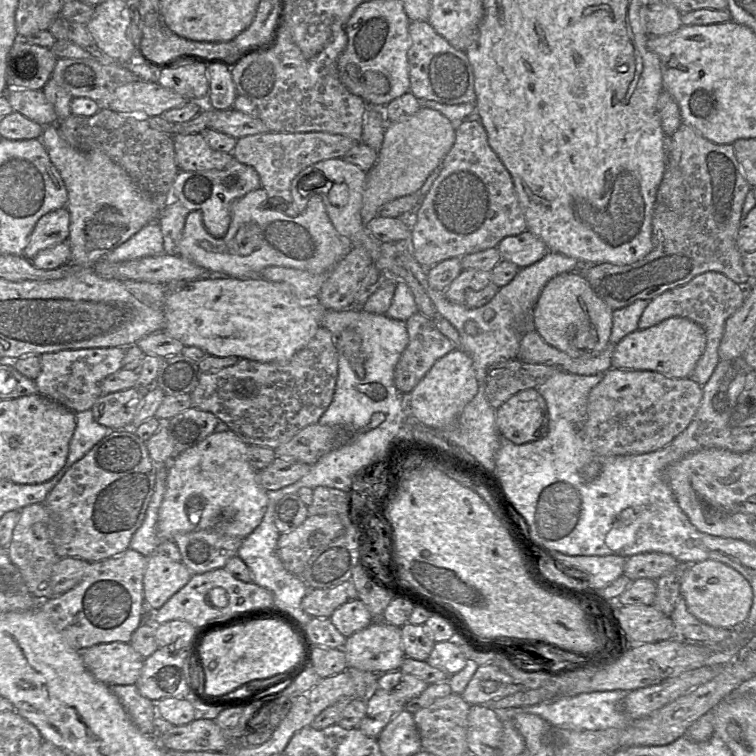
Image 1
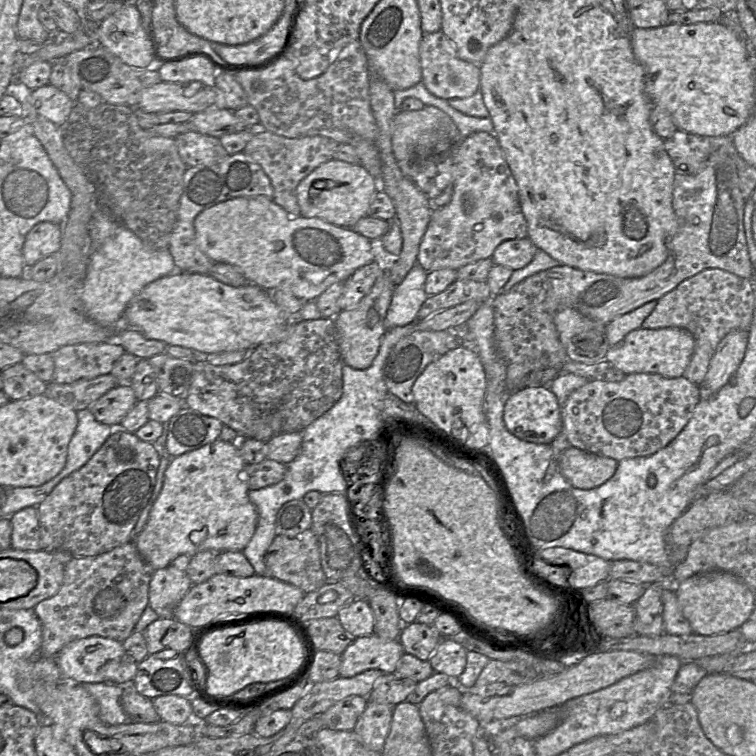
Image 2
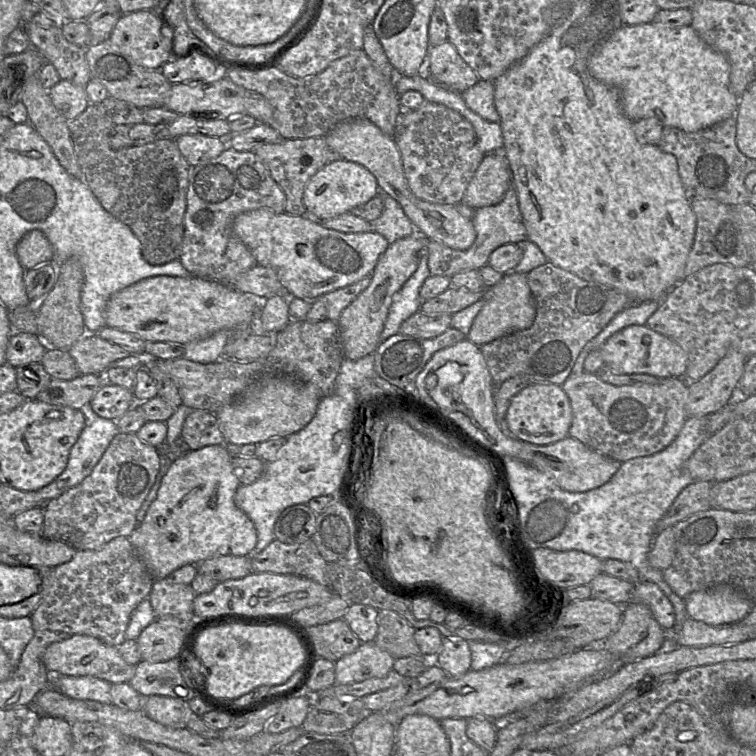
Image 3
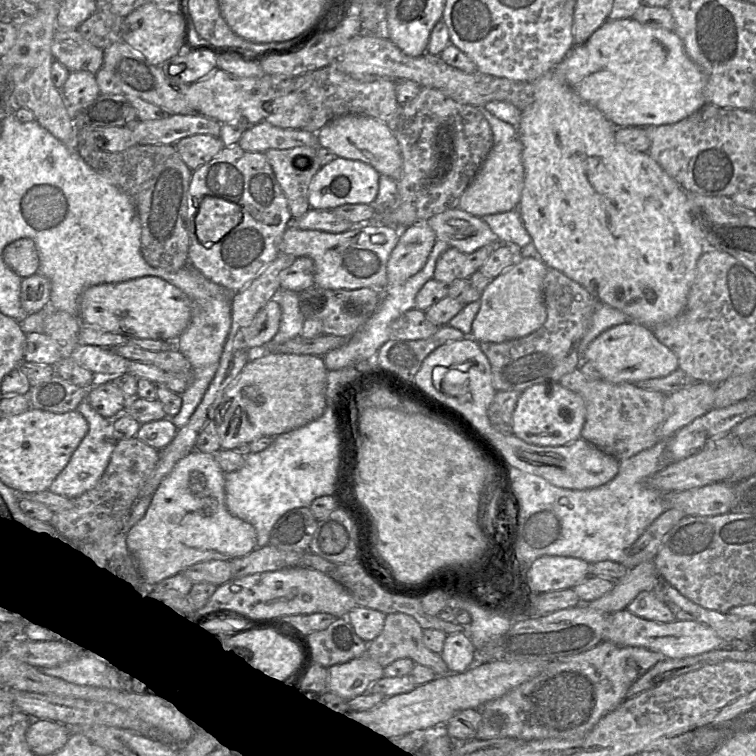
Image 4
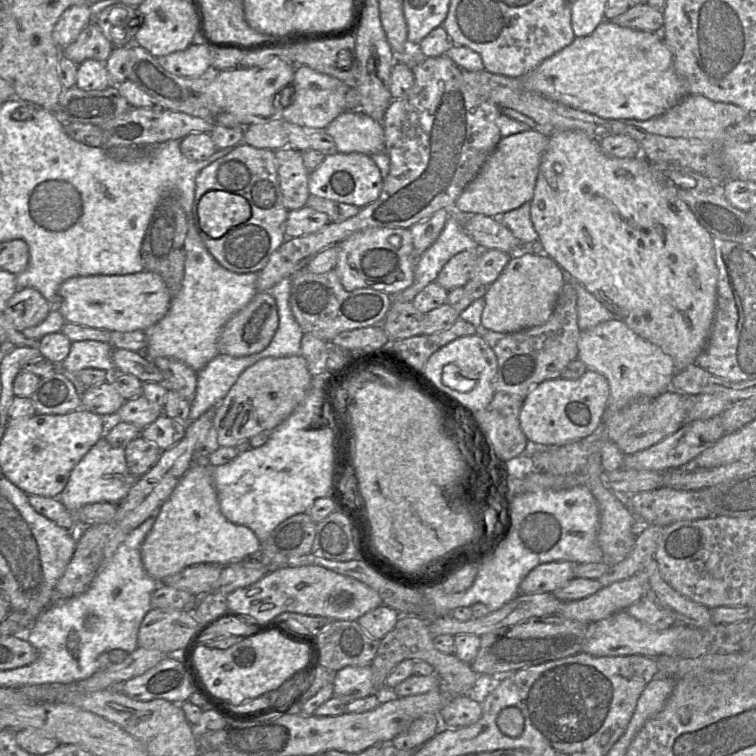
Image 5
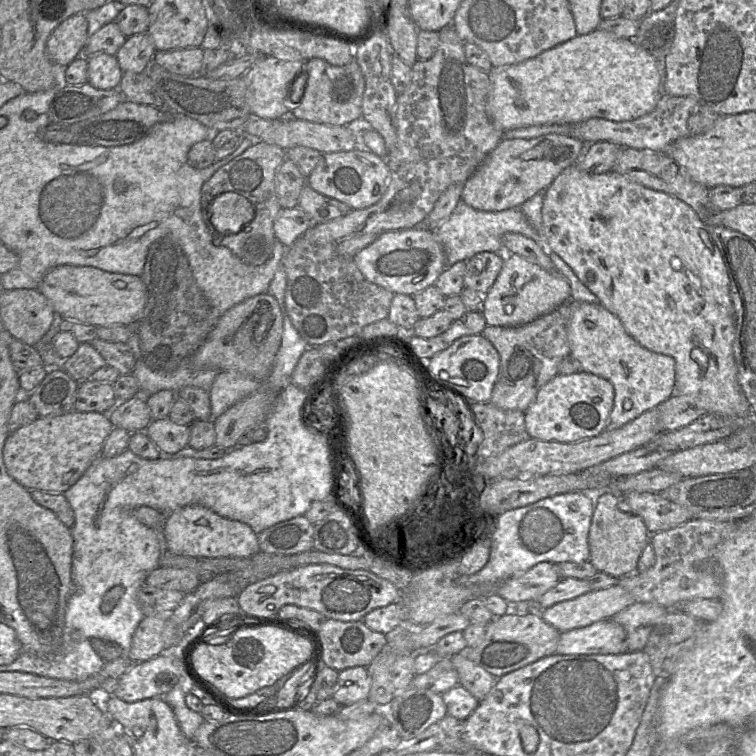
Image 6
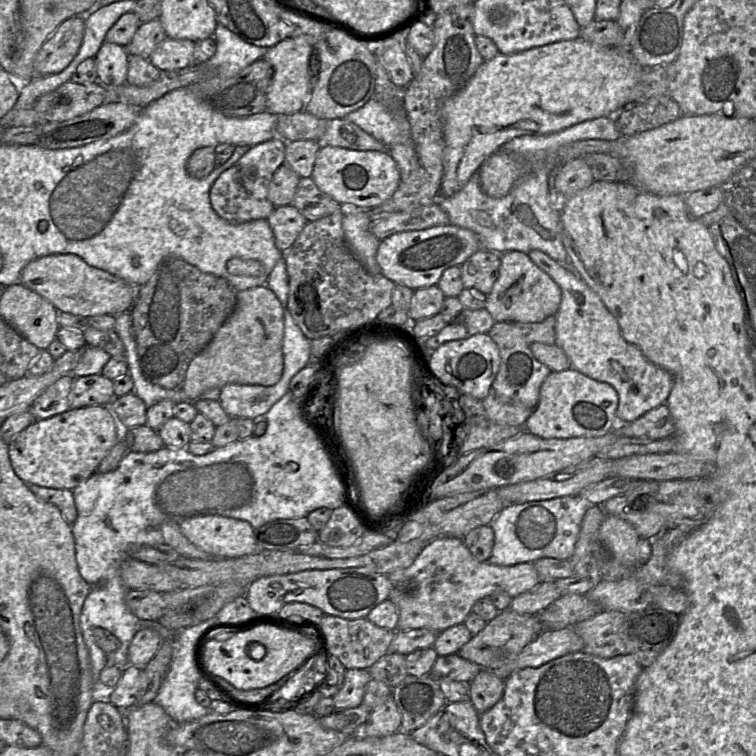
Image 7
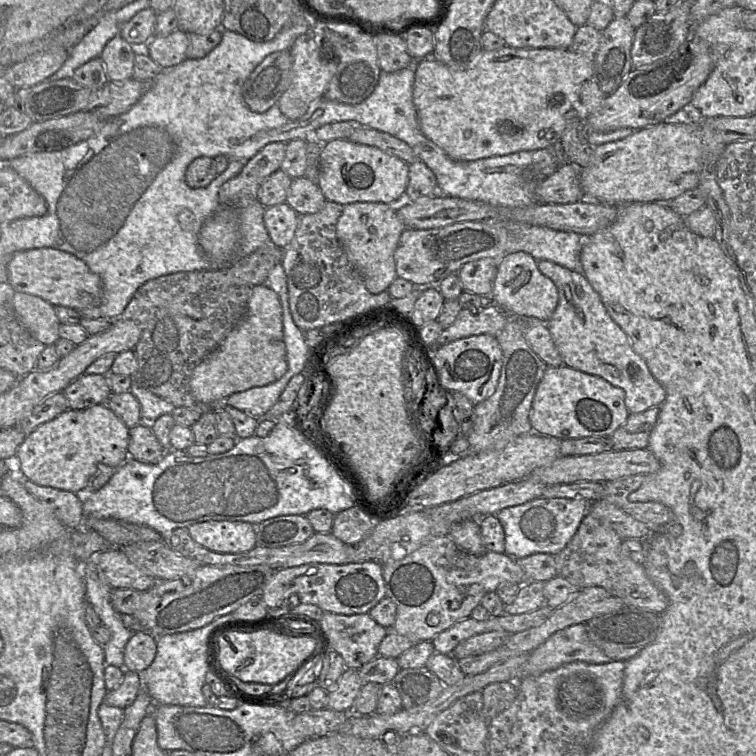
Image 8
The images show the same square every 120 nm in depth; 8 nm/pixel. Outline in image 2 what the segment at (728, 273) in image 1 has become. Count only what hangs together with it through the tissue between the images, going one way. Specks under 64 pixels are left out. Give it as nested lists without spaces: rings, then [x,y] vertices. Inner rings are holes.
[[[714,152],[706,167],[695,175],[675,174],[672,192],[672,206],[678,220],[674,235],[666,239],[668,256],[650,273],[634,278],[580,270],[565,264],[537,272],[507,292],[500,292],[491,298],[494,313],[495,346],[499,356],[506,363],[520,363],[526,359],[549,354],[555,366],[562,366],[568,360],[567,353],[559,340],[554,323],[555,315],[565,309],[574,308],[584,316],[604,325],[650,301],[657,301],[673,290],[680,282],[708,268],[719,268],[741,278],[749,279],[755,273],[747,249],[743,227],[745,199],[739,185],[735,161],[723,152]]]

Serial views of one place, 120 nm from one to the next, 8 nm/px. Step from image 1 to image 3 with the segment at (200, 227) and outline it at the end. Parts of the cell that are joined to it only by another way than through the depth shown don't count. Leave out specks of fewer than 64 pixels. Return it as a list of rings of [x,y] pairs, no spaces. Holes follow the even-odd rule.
[[[260,208],[239,214],[233,221],[232,230],[233,234],[249,249],[249,251],[255,257],[257,265],[269,267],[276,271],[281,284],[285,288],[286,292],[290,295],[290,297],[296,297],[308,301],[314,301],[326,293],[346,287],[361,280],[365,276],[370,275],[375,268],[379,257],[390,245],[385,237],[372,230],[364,233],[342,233],[336,230],[325,228],[320,221],[308,215],[292,216],[285,212],[277,214],[266,208]]]

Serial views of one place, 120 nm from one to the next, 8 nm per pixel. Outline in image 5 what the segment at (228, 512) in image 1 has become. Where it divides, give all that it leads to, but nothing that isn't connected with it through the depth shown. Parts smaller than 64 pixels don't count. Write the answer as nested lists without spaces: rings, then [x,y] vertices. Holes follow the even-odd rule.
[[[195,463],[179,480],[170,497],[157,511],[155,523],[141,545],[141,559],[146,572],[159,583],[186,567],[198,564],[225,566],[231,561],[242,561],[261,549],[261,542],[246,526],[234,524],[222,514],[218,495],[207,463]]]

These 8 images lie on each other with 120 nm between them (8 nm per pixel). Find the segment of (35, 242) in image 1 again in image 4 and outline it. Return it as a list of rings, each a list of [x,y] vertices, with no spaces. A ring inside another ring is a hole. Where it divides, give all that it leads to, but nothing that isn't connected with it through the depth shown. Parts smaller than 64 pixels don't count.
[[[20,238],[8,244],[2,253],[6,265],[22,279],[38,272],[40,259],[30,238]]]

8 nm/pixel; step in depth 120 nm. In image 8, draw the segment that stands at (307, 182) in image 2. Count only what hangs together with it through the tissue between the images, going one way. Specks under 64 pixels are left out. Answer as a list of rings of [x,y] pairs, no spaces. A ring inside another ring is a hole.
[[[334,139],[322,143],[318,186],[327,201],[343,206],[354,202],[402,204],[409,180],[409,164],[394,155],[349,139]]]

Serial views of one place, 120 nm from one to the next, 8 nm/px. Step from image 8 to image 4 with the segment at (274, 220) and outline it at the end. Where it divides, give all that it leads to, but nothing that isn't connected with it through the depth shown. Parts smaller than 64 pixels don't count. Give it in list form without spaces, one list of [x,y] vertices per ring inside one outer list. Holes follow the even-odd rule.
[[[312,208],[302,217],[292,219],[291,225],[302,230],[319,230],[332,234],[343,233],[356,227],[349,221],[336,215],[332,210]]]

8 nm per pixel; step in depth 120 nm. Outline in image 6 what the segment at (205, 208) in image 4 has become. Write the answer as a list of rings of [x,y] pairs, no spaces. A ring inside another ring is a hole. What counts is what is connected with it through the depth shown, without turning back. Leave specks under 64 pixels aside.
[[[224,192],[209,205],[209,219],[220,235],[230,235],[241,231],[255,217],[252,203],[235,192]]]

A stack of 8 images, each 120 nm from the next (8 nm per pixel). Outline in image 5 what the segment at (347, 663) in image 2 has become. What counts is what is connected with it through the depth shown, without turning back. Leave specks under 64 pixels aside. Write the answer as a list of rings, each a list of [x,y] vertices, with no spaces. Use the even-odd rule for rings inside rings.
[[[347,666],[333,674],[333,695],[345,703],[367,697],[374,692],[370,666]]]

